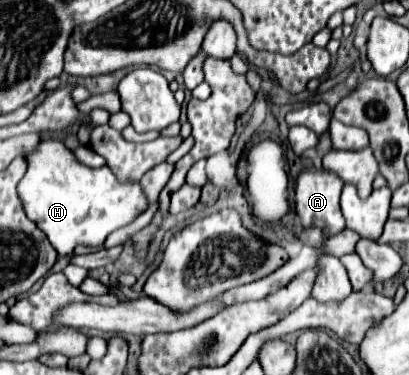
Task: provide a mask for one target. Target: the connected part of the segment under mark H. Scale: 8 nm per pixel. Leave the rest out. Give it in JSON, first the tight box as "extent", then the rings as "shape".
{"extent":[18,139,148,255],"shape":[[[54,139],[42,141],[38,149],[26,159],[28,159],[28,171],[18,183],[18,195],[24,201],[28,219],[34,221],[38,229],[46,233],[48,241],[60,255],[72,255],[76,245],[100,247],[112,231],[130,225],[136,217],[140,217],[148,209],[148,197],[140,181],[120,181],[110,167],[92,169],[86,165],[78,165],[78,161],[72,157],[72,151],[60,141]]]}

